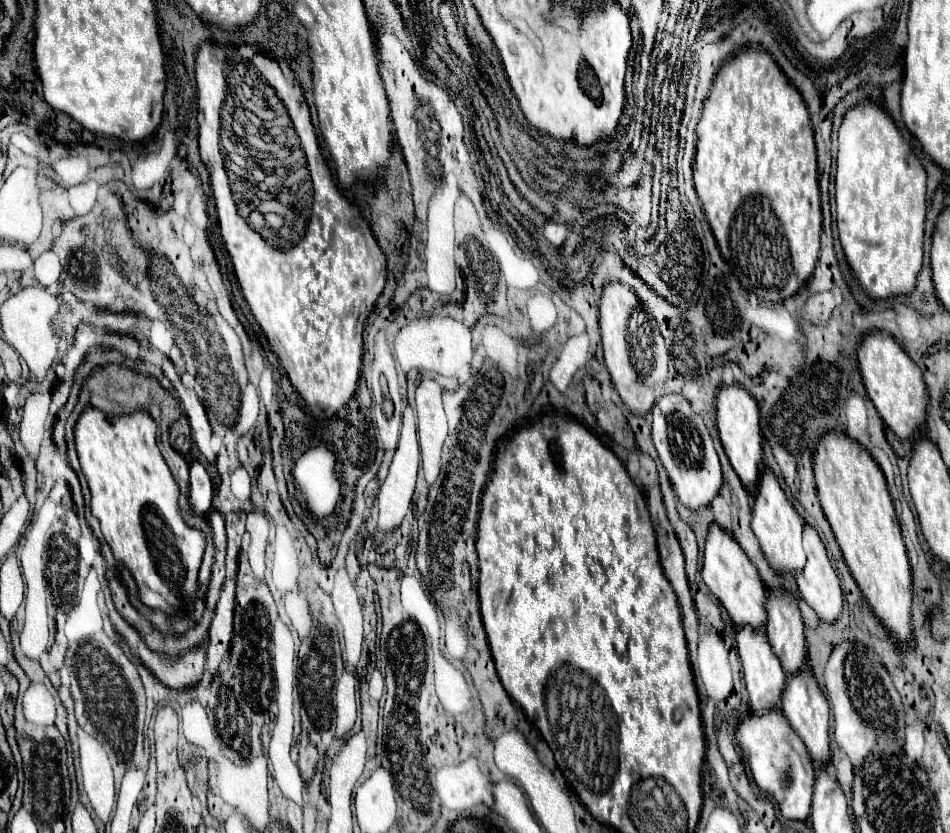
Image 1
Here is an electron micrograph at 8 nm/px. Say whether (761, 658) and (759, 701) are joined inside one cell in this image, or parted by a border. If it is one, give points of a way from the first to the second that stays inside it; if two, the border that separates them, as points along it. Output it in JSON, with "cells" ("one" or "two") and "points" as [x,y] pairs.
{"cells":"one","points":[[764,680]]}

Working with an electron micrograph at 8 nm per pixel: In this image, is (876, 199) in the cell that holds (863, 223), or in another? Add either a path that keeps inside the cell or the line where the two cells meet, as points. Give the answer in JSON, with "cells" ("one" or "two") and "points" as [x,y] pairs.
{"cells":"one","points":[[860,222]]}

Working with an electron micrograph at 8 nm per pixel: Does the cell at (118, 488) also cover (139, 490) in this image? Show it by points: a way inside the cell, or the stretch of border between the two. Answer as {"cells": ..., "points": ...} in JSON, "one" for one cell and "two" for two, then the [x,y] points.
{"cells":"one","points":[[128,486]]}

